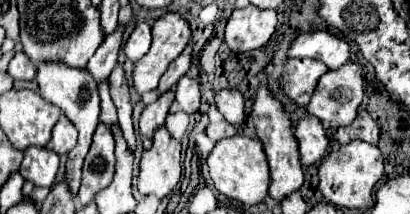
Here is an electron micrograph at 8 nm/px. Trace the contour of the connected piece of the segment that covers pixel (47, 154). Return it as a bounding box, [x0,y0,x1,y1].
[18,148,58,186]

